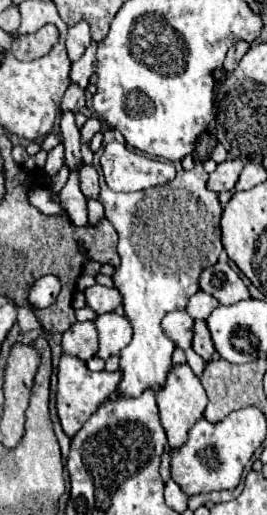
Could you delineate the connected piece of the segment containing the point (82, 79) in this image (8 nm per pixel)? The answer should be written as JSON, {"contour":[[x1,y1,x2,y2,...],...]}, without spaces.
{"contour":[[91,42,91,46,85,50,83,58,71,64,71,74,69,74,69,78,71,78,73,84,87,88,89,78,91,78,93,72,95,72,95,52,97,52,97,44]]}

